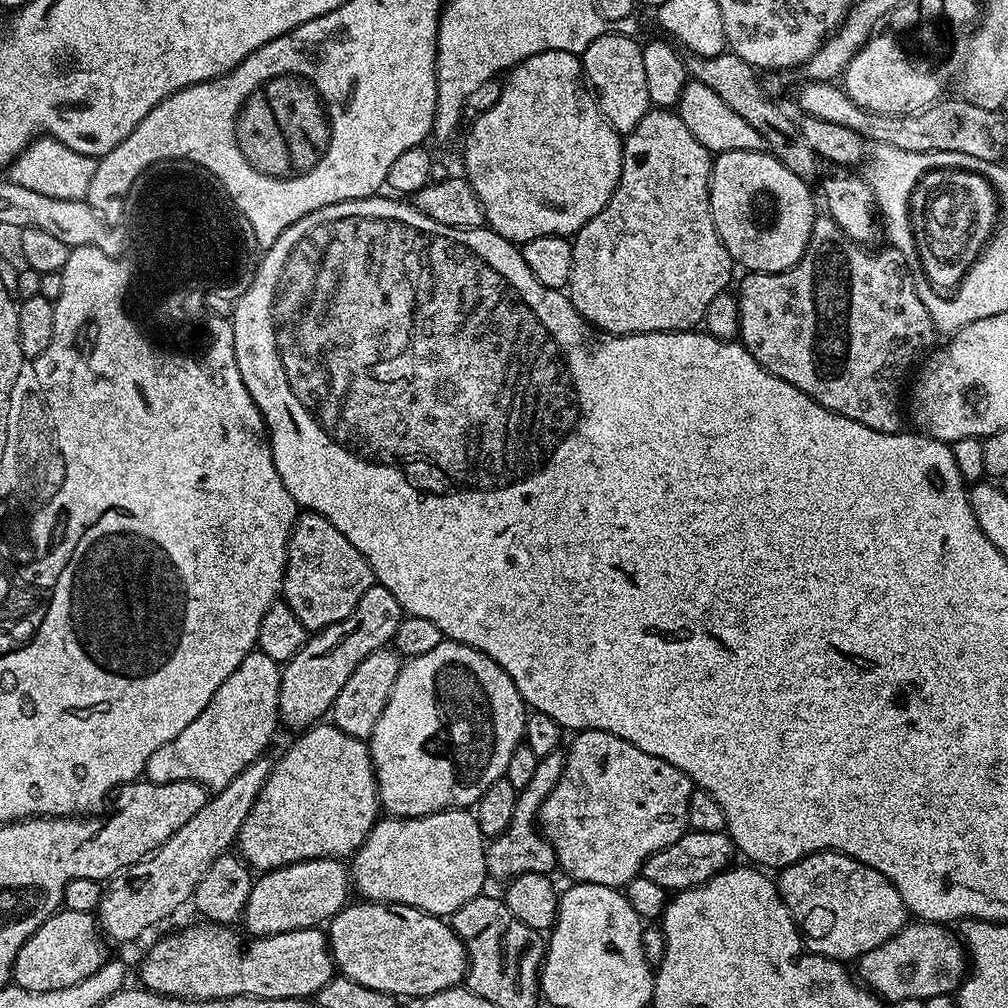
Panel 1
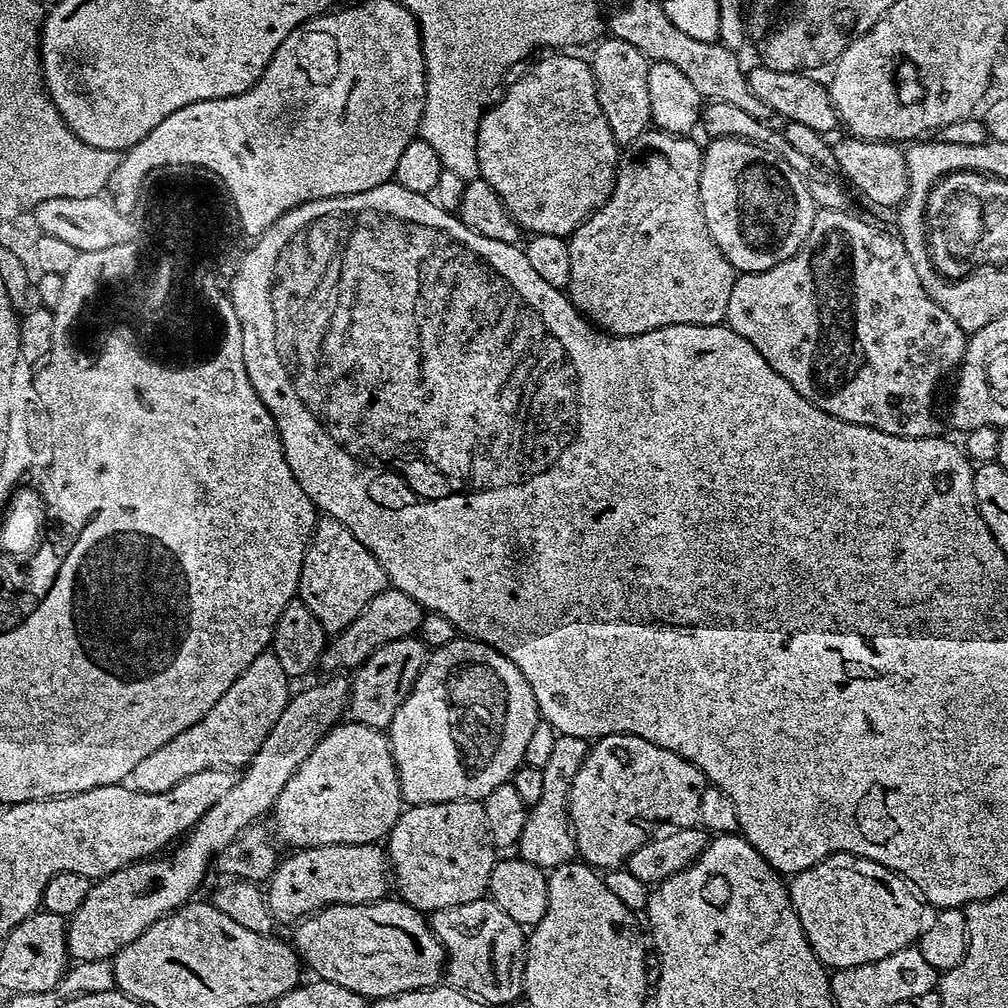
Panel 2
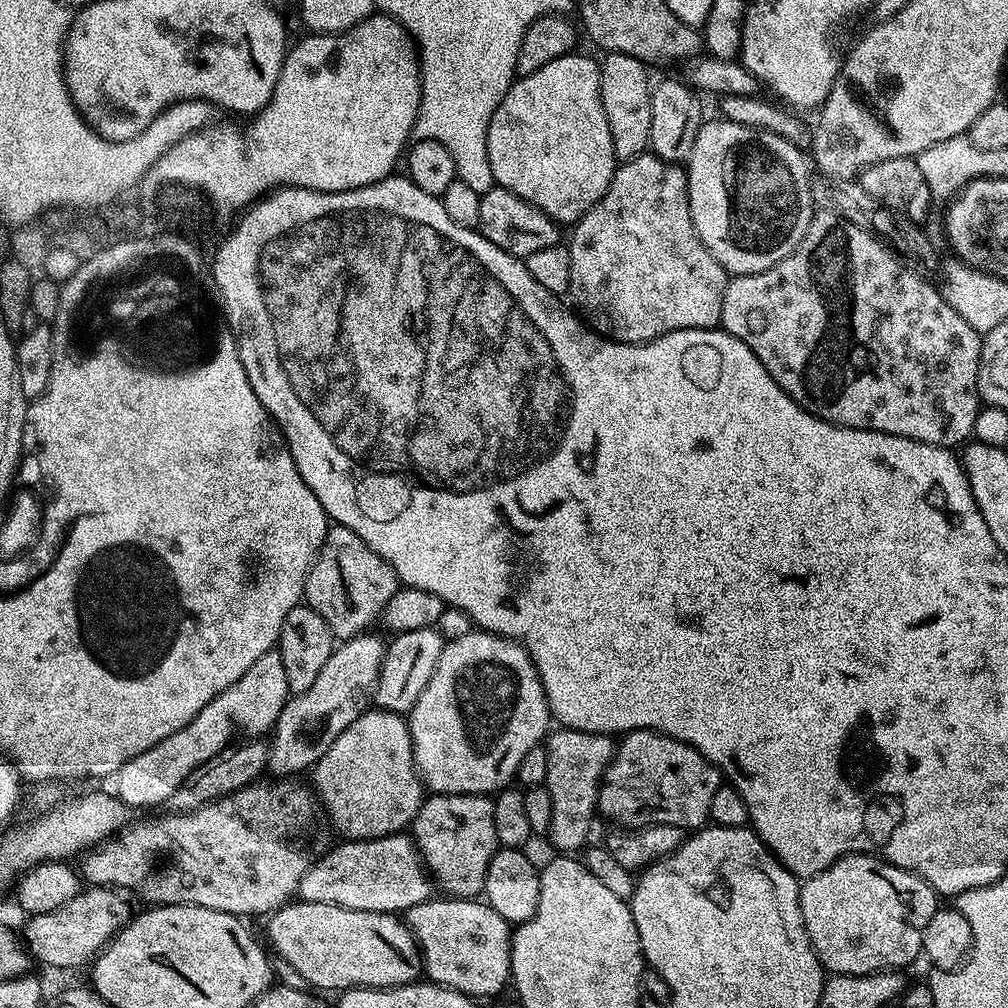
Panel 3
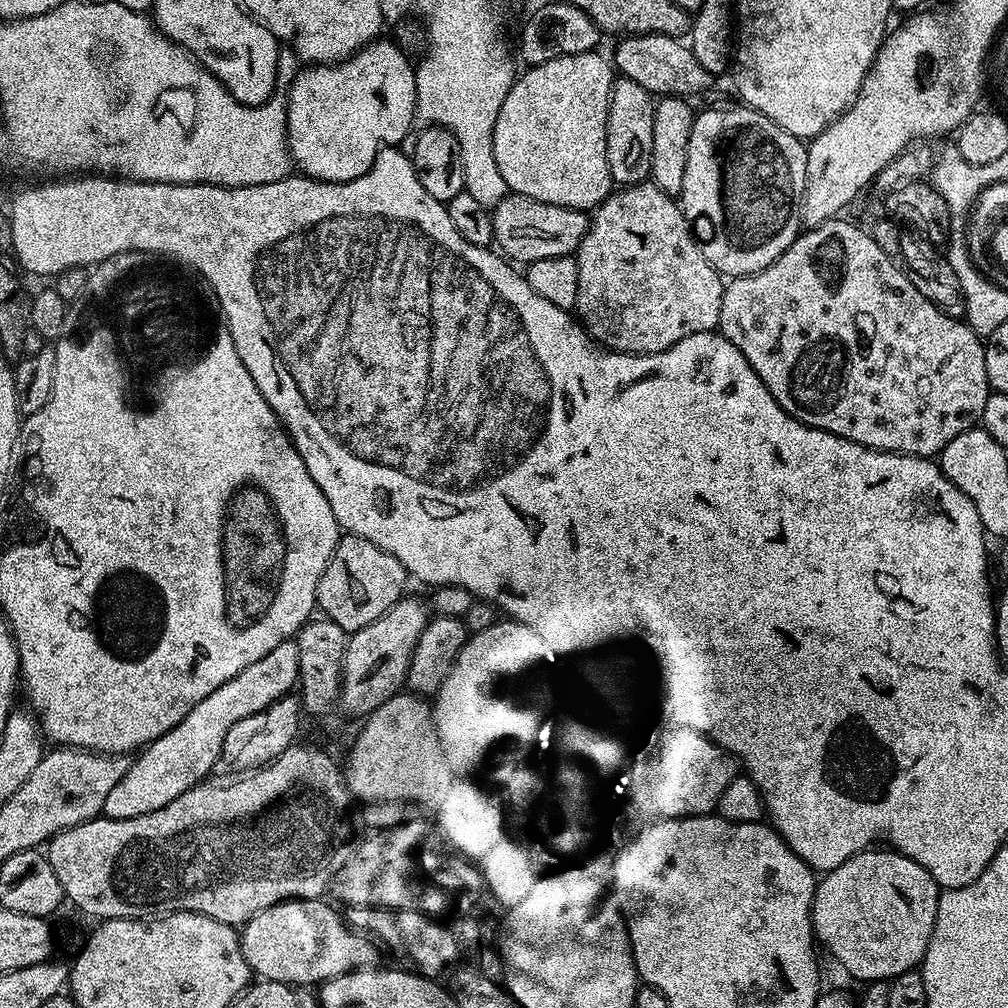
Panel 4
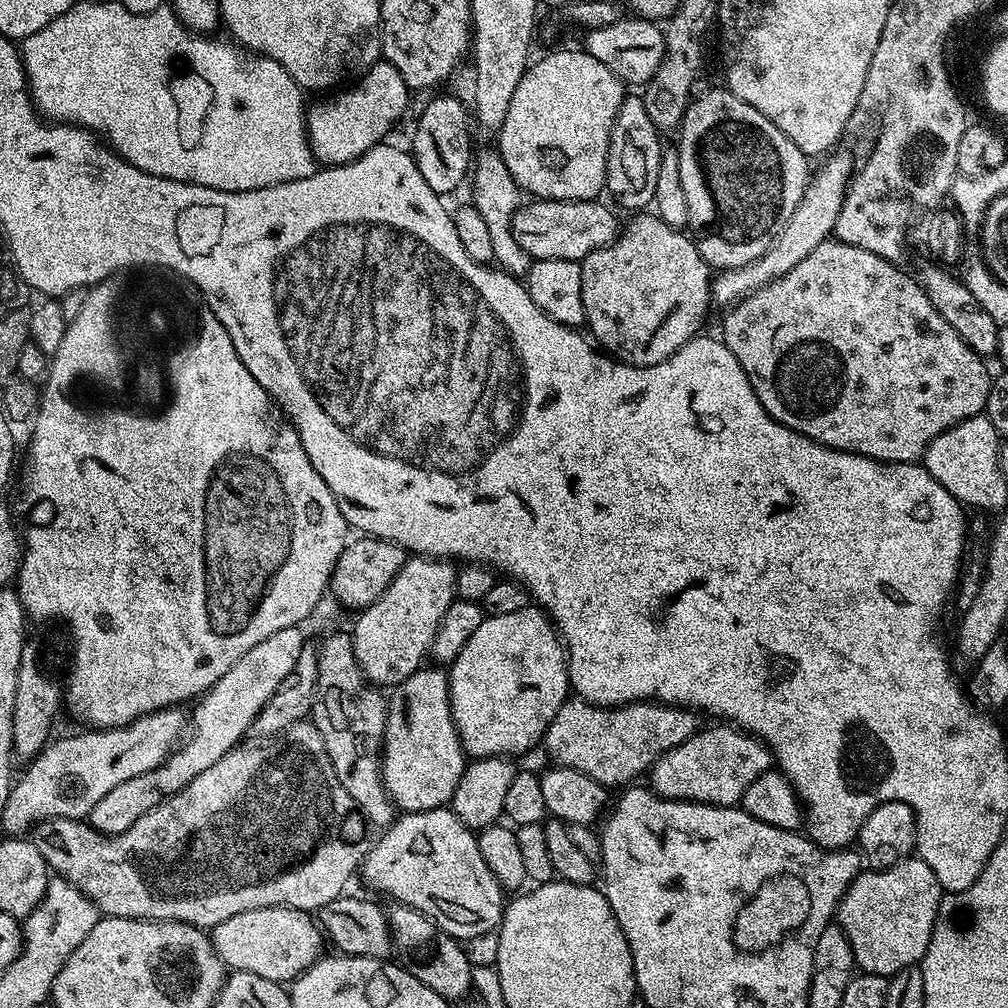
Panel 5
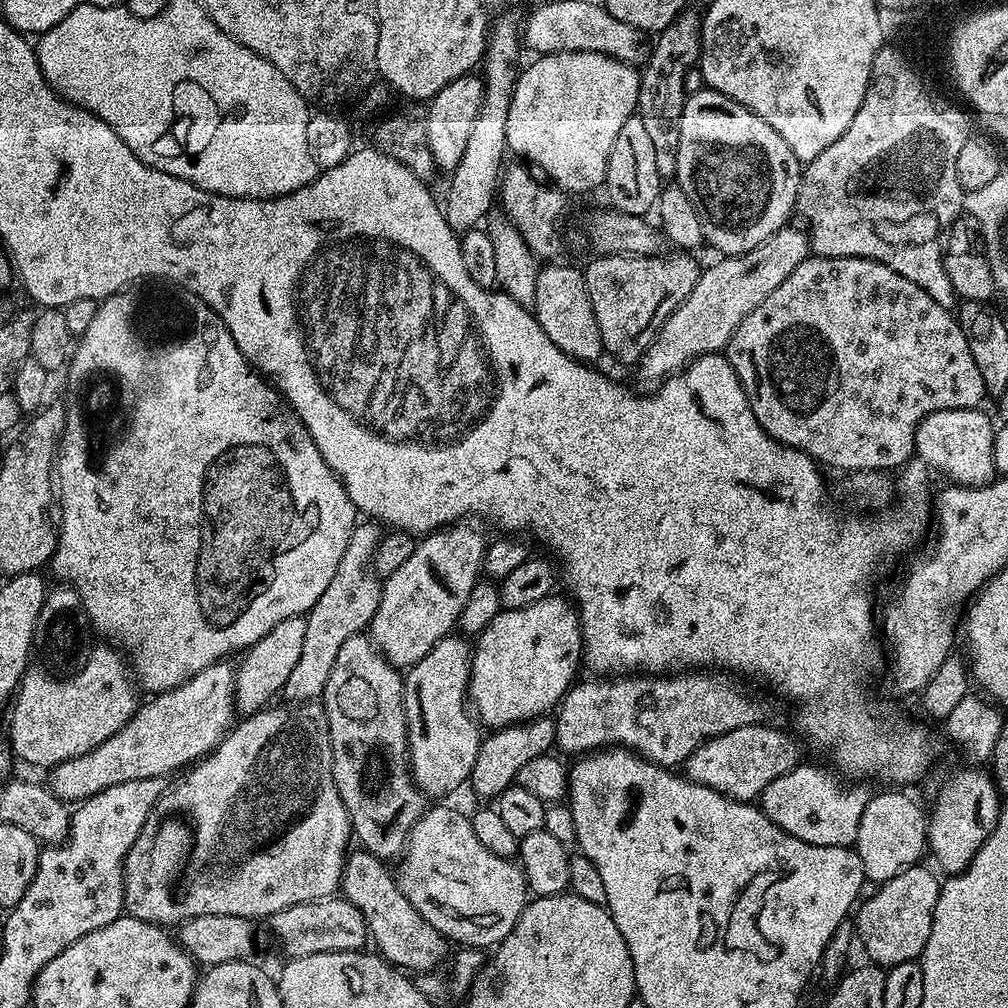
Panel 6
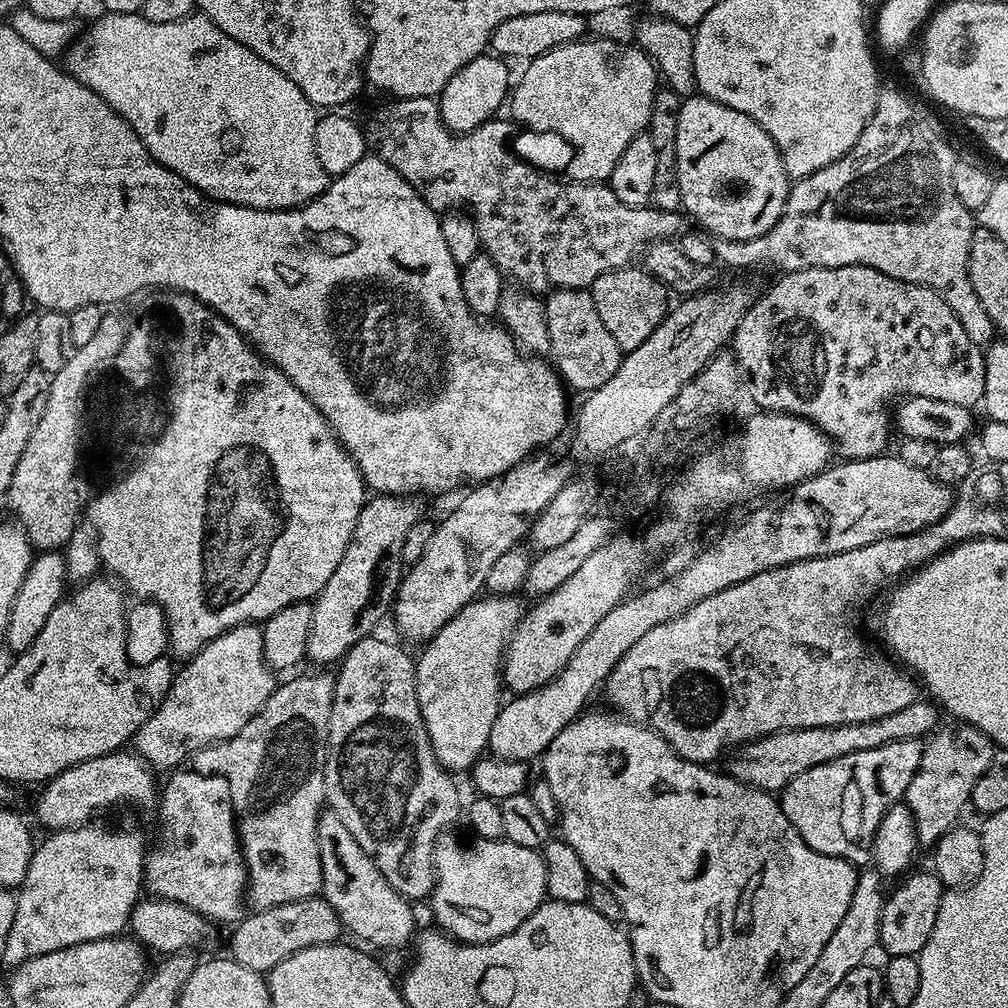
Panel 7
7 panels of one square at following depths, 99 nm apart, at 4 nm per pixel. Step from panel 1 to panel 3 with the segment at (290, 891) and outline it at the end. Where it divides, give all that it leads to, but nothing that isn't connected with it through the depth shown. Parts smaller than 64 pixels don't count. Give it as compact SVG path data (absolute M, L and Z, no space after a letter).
M407 835L383 836L377 840L348 840L328 851L302 878L299 899L315 904L337 904L350 910L403 914L410 906L426 902L434 889L423 859Z

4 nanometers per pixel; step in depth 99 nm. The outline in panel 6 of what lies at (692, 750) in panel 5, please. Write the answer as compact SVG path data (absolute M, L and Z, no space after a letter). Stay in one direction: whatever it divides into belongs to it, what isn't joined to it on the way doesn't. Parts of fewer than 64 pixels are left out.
M764 723L738 726L738 730L730 730L726 734L718 734L718 738L710 738L684 761L683 775L695 784L706 786L731 800L755 801L762 790L766 790L766 786L774 782L774 778L797 767L802 760L799 748L801 745L791 731L783 732L780 728L771 728Z

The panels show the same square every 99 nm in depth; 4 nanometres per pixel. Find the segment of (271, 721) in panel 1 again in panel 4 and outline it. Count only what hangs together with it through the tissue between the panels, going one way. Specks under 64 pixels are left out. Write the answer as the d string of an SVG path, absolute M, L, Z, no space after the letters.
M295 639L284 640L274 646L266 658L250 662L246 670L218 686L214 694L202 698L202 702L198 702L198 706L194 706L178 726L153 740L135 757L137 760L129 763L126 774L122 774L114 790L106 794L103 815L111 820L138 818L138 814L150 814L150 810L158 810L166 806L166 802L174 802L178 794L186 794L186 790L201 783L207 777L204 775L218 764L228 733L248 716L266 711L275 700L289 695L297 687L299 679Z

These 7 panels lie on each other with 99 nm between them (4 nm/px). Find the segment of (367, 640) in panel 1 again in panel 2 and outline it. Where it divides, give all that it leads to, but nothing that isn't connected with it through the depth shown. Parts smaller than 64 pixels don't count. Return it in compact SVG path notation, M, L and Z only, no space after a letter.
M391 586L384 588L382 594L374 594L374 598L366 602L362 614L358 614L358 618L354 618L350 626L335 633L325 643L319 667L333 668L331 671L336 674L359 668L362 662L366 662L366 658L370 658L370 654L374 654L374 650L378 650L378 646L386 646L386 642L398 642L398 638L416 636L425 611L421 604L410 598L410 594L402 594L402 590Z

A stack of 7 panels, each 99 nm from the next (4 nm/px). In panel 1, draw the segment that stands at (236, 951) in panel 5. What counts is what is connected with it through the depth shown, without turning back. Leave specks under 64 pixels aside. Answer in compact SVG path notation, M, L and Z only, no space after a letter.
M349 903L327 921L326 935L339 975L397 998L419 998L457 987L468 971L468 951L451 923L410 906Z

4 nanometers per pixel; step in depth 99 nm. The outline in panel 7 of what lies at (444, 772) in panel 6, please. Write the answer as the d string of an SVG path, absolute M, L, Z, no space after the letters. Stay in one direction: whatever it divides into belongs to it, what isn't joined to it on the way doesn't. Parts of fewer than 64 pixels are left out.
M488 594L483 598L471 600L453 620L448 620L446 626L442 626L442 630L438 630L438 634L433 640L427 641L423 645L422 651L424 653L421 654L420 660L418 656L415 661L416 697L418 698L418 710L422 714L424 729L430 738L430 746L434 750L436 761L453 774L467 773L472 765L485 755L490 738L490 726L494 726L494 718L498 718L502 707L502 699L500 700L500 688L502 692L502 653L508 643L508 637L512 635L512 629L516 627L516 623L519 622L522 615L522 607L520 608L519 602L515 600L516 598L512 594Z

